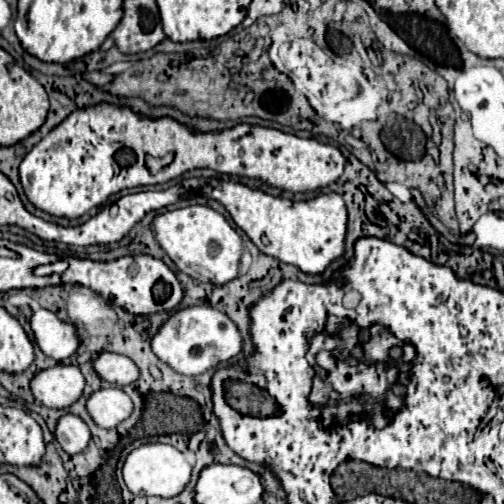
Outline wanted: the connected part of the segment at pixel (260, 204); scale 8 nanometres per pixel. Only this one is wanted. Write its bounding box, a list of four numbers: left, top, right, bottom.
[216,182,348,274]

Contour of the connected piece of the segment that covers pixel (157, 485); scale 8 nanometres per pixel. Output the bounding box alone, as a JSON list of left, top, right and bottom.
[122,442,192,498]

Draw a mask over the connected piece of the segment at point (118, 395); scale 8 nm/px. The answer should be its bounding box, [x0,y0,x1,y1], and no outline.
[86,388,132,428]

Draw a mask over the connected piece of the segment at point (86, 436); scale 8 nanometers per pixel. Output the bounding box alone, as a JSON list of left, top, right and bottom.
[54,414,90,454]

